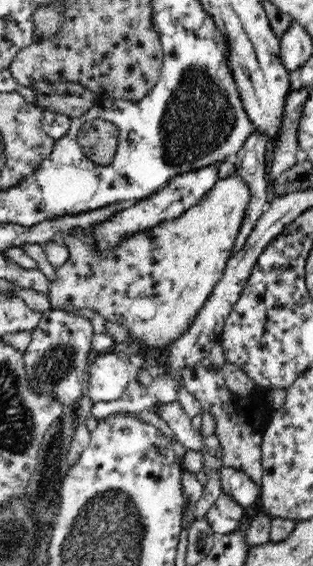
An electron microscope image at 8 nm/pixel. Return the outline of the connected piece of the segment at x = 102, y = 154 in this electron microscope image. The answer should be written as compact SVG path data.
M101 118L87 121L78 133L78 143L95 164L111 164L119 147L119 127Z

